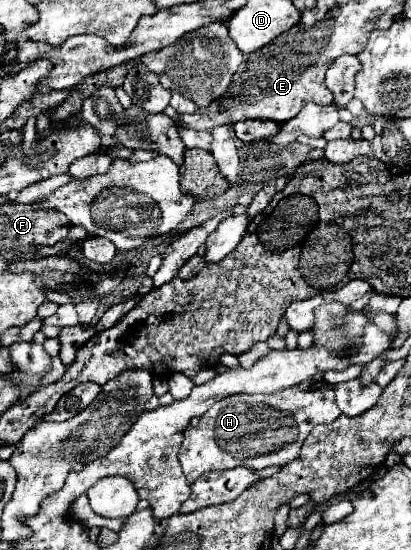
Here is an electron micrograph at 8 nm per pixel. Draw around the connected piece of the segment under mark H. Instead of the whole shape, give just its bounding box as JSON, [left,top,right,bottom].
[178,386,340,484]

